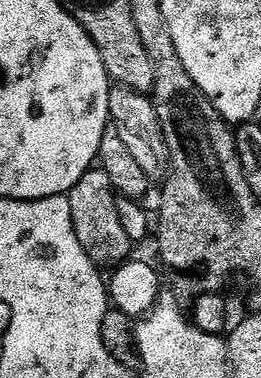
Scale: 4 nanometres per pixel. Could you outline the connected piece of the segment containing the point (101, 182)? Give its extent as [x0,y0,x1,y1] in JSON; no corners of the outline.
[67,168,135,268]

